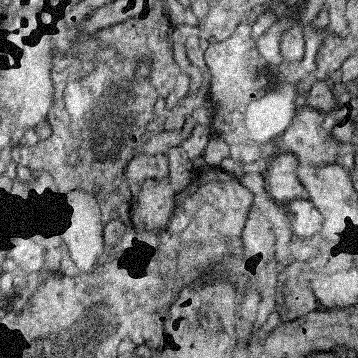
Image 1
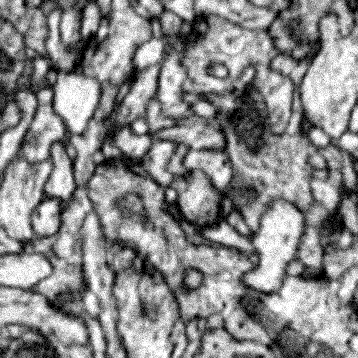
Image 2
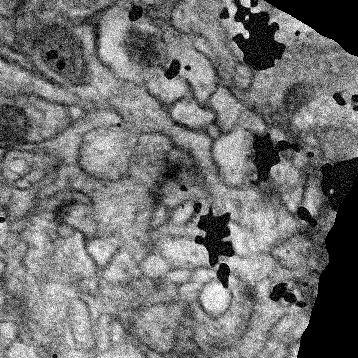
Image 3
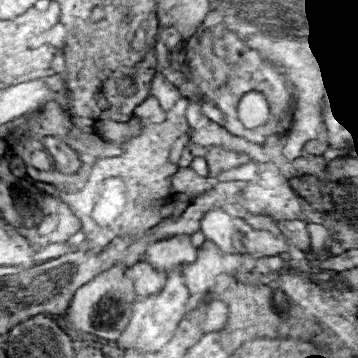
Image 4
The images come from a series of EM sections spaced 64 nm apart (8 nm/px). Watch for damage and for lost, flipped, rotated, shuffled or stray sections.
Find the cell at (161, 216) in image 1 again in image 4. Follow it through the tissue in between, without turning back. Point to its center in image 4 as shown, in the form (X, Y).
(112, 130)

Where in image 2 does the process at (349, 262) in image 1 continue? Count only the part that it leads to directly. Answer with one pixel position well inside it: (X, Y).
(2, 243)

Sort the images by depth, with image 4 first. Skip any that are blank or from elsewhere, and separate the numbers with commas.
4, 3, 2, 1

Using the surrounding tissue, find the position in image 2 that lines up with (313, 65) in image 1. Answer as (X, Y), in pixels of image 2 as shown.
(50, 40)

